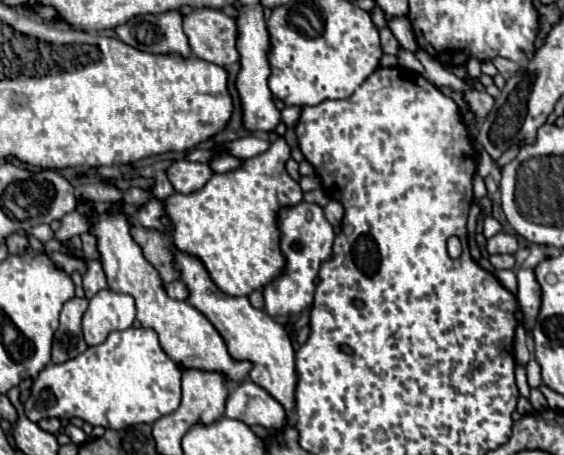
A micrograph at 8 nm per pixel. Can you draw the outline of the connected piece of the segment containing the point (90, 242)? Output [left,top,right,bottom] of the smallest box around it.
[80,234,98,258]

